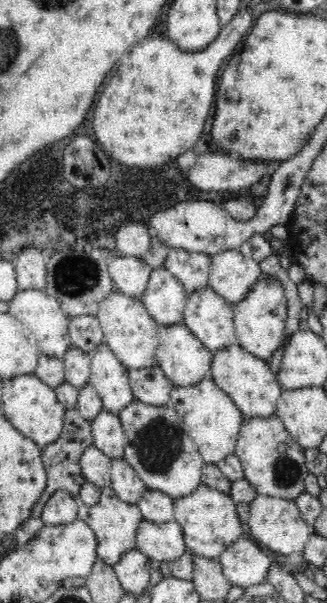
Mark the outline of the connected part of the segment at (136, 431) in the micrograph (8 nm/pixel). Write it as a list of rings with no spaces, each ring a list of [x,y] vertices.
[[[136,399],[118,414],[128,439],[123,459],[136,471],[147,489],[162,492],[173,500],[192,495],[201,485],[201,471],[206,463],[196,451],[182,416],[170,404],[153,406]]]

